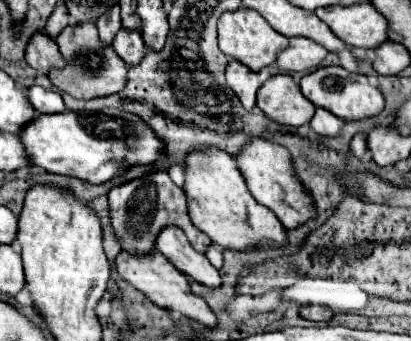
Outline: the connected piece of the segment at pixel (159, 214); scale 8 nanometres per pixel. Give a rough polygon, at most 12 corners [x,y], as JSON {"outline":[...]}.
{"outline":[[166,172],[114,186],[116,240],[150,254],[178,226],[202,254],[212,240],[192,224],[182,188]]}

